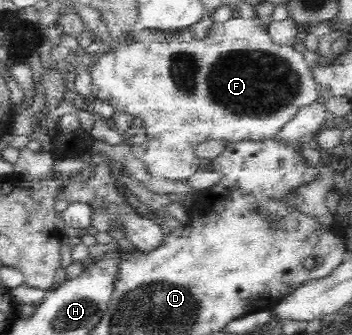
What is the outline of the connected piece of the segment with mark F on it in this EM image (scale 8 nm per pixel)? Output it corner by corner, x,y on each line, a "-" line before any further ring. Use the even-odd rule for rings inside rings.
231,18
225,23
214,22
213,27
209,29
209,35
205,39
193,41
132,41
121,43
112,47
112,50
99,58
95,64
89,67
89,75
91,75
91,93
94,99
99,98
101,101
109,102
109,105
115,107
118,114
127,113
130,117
137,116
142,119
142,127
146,135
146,141
139,146
130,147
135,157
145,162
147,171
155,177
163,177
163,179
171,179
171,181
187,182
187,179
193,175
198,169
199,159
195,157
195,147
207,140
221,140
227,143
237,141
265,141
275,138
279,129
286,123
289,123
293,116
303,106
311,105
313,102
321,100
320,92
316,81
313,79
309,65
305,62
303,54
298,52
294,46
277,45
266,31
257,21
245,18

